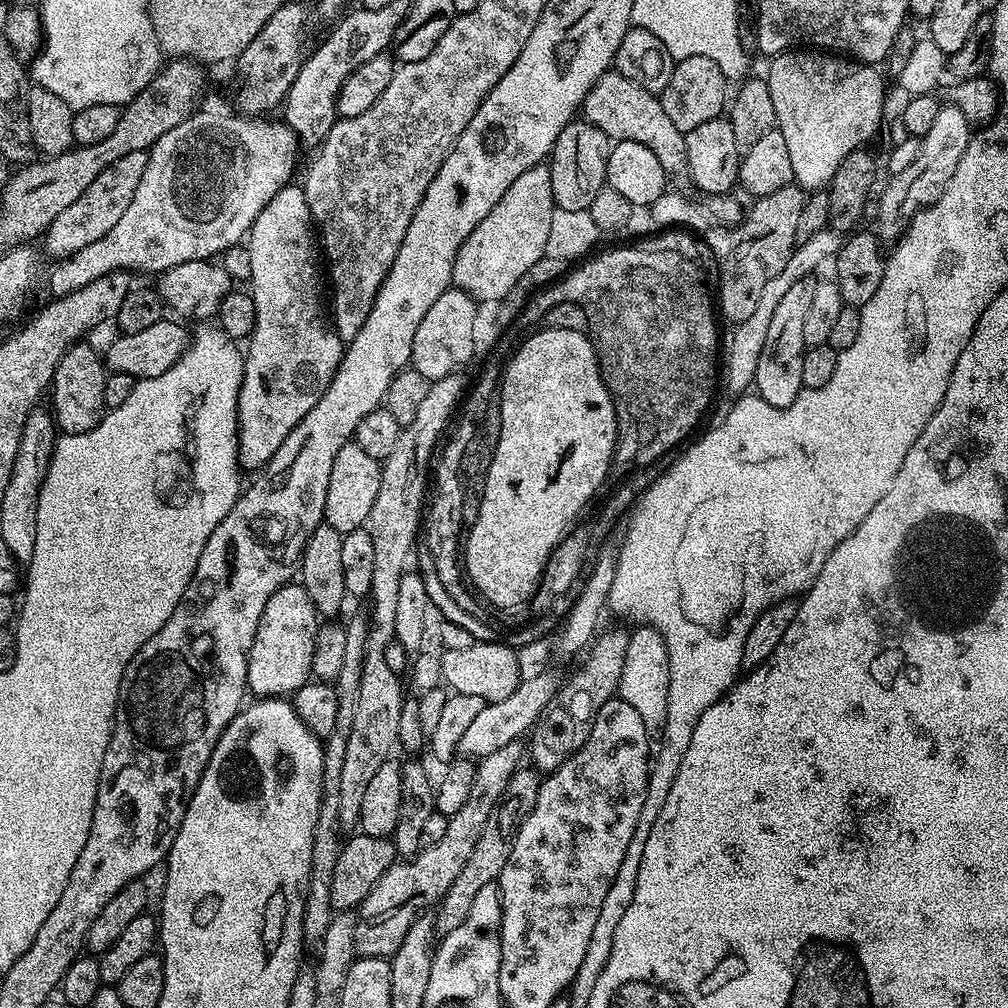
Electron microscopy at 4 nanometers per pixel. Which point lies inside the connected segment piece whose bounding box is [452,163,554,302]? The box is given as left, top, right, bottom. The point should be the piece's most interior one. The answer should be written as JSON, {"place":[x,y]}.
{"place":[512,237]}

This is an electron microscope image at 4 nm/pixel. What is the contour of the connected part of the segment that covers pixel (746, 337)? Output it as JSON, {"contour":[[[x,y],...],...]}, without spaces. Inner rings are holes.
{"contour":[[[824,227],[821,232],[813,234],[806,241],[797,243],[796,249],[790,254],[786,266],[782,266],[782,271],[770,282],[766,282],[762,289],[762,295],[758,301],[758,307],[746,318],[746,322],[735,325],[731,329],[732,337],[727,337],[726,343],[722,348],[722,384],[735,394],[744,394],[749,391],[756,383],[756,371],[758,370],[758,358],[762,358],[762,346],[766,346],[766,333],[770,330],[770,321],[774,315],[774,309],[778,307],[778,301],[787,294],[790,286],[802,278],[812,276],[815,268],[824,259],[835,257],[840,251],[842,243],[841,233],[833,231],[830,227]]]}

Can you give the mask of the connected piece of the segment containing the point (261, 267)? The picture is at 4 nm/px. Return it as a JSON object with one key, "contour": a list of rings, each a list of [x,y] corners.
{"contour":[[[289,182],[270,198],[270,202],[266,202],[266,206],[262,206],[262,214],[254,218],[252,231],[246,237],[247,244],[248,272],[252,275],[250,295],[256,311],[256,325],[246,344],[248,352],[246,348],[243,353],[244,373],[238,394],[238,458],[241,469],[256,470],[270,462],[278,446],[286,442],[286,434],[290,434],[290,430],[314,410],[318,398],[322,398],[338,370],[346,344],[326,319],[325,301],[324,304],[320,301],[322,264],[318,259],[310,206],[299,183]]]}

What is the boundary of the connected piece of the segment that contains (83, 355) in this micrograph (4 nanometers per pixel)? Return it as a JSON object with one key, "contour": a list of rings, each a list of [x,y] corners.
{"contour":[[[85,342],[71,344],[64,351],[58,366],[54,370],[54,378],[50,385],[52,405],[50,411],[56,421],[57,429],[63,435],[86,434],[86,430],[94,430],[106,411],[104,407],[104,377],[106,364],[100,356]]]}

